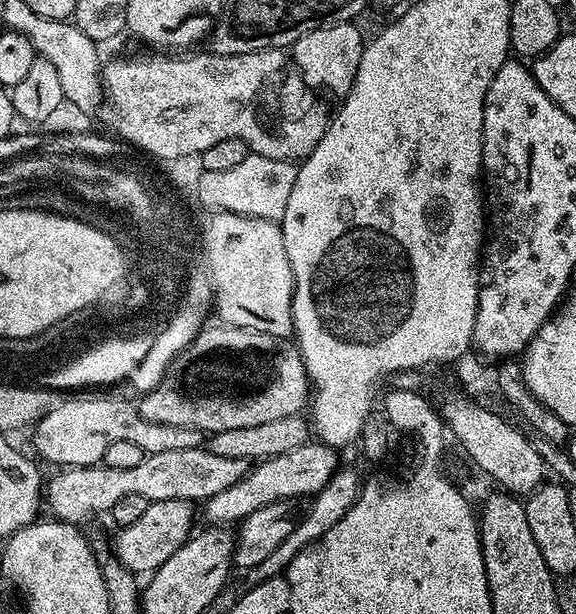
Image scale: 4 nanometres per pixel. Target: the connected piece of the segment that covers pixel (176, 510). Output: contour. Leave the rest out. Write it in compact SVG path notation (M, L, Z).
M184 499L151 501L144 515L136 519L136 523L123 525L117 530L112 552L118 556L120 563L124 563L124 567L128 567L135 575L153 573L169 557L176 555L176 551L180 551L180 547L186 541L190 540L192 530L195 528L194 509L195 506Z

